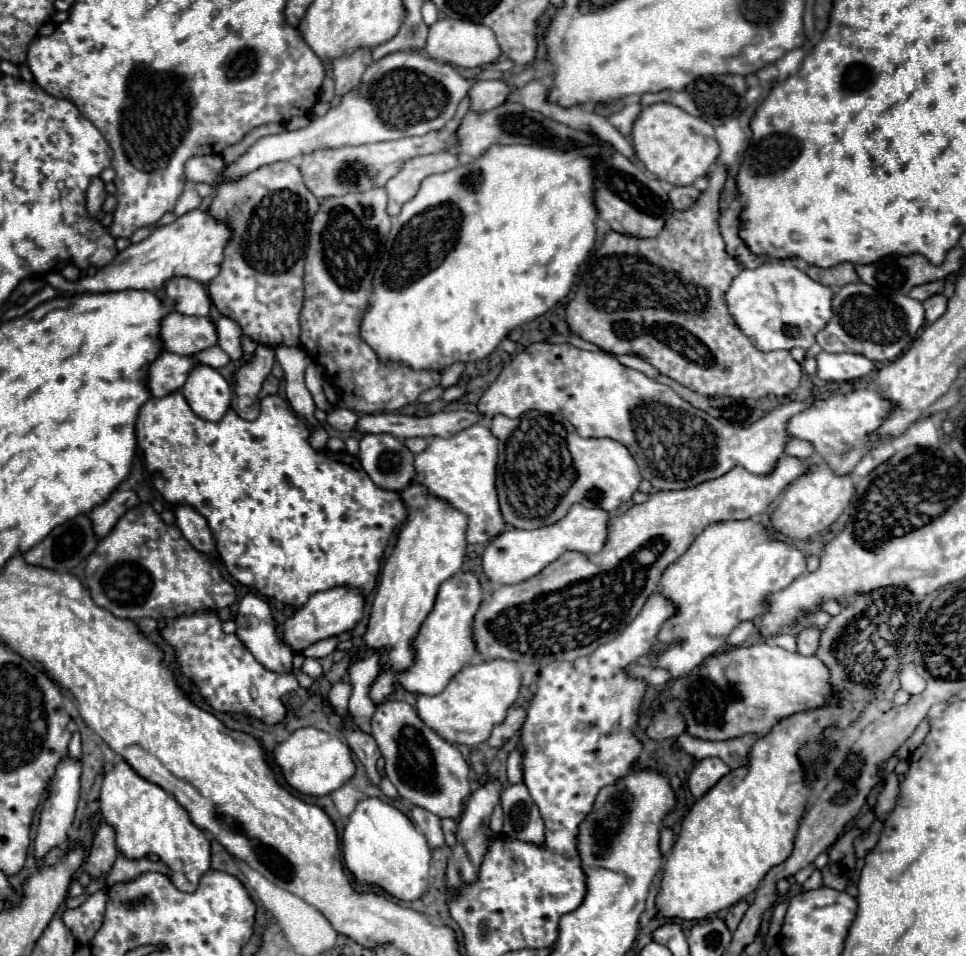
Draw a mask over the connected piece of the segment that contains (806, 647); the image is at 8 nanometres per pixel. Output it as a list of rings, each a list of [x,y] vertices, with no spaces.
[[[803,628],[797,634],[797,652],[803,656],[811,656],[817,650],[817,642],[819,642],[819,630],[817,628]]]

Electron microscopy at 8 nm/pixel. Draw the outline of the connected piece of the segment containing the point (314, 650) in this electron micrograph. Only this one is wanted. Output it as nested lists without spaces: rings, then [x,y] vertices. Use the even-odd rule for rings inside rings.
[[[349,632],[341,634],[341,636],[335,636],[335,638],[329,638],[329,640],[319,640],[315,644],[311,644],[309,648],[305,648],[301,654],[303,656],[311,656],[311,658],[323,658],[327,654],[331,654],[335,650],[335,644],[341,642],[341,640],[347,640],[349,638]]]

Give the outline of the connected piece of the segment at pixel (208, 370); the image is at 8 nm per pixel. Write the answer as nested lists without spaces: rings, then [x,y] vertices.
[[[197,364],[181,388],[191,410],[205,420],[219,420],[231,406],[233,391],[211,366]]]

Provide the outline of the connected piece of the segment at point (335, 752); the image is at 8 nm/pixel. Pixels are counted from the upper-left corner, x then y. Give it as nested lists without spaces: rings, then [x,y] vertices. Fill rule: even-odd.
[[[311,726],[295,730],[287,740],[277,744],[273,750],[273,758],[281,768],[287,784],[297,792],[309,796],[327,796],[341,788],[355,774],[349,746],[337,734],[329,734]]]

